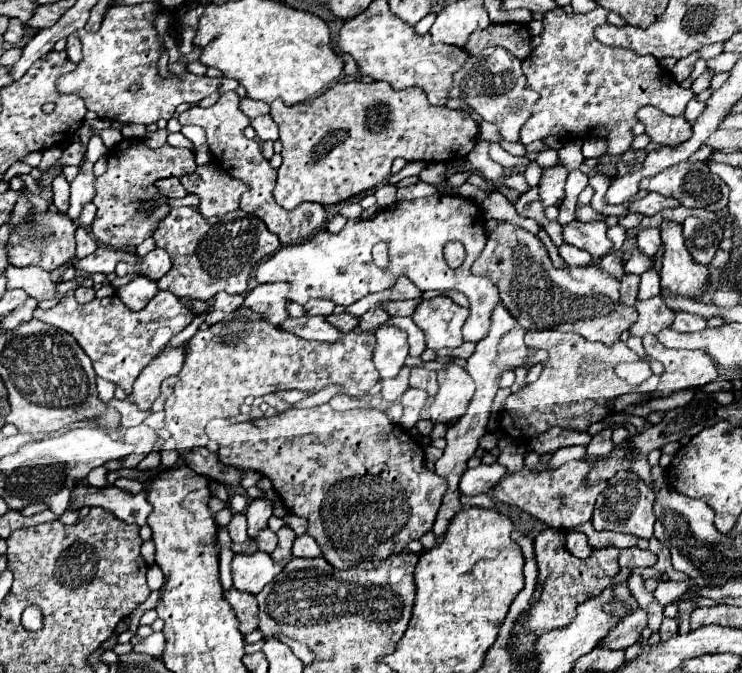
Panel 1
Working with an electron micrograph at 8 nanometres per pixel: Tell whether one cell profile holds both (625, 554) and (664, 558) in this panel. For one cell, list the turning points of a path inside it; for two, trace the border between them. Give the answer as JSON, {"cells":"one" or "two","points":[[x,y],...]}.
{"cells":"two","points":[[631,570],[636,567],[646,569],[653,566],[657,562],[657,556],[648,549]]}

